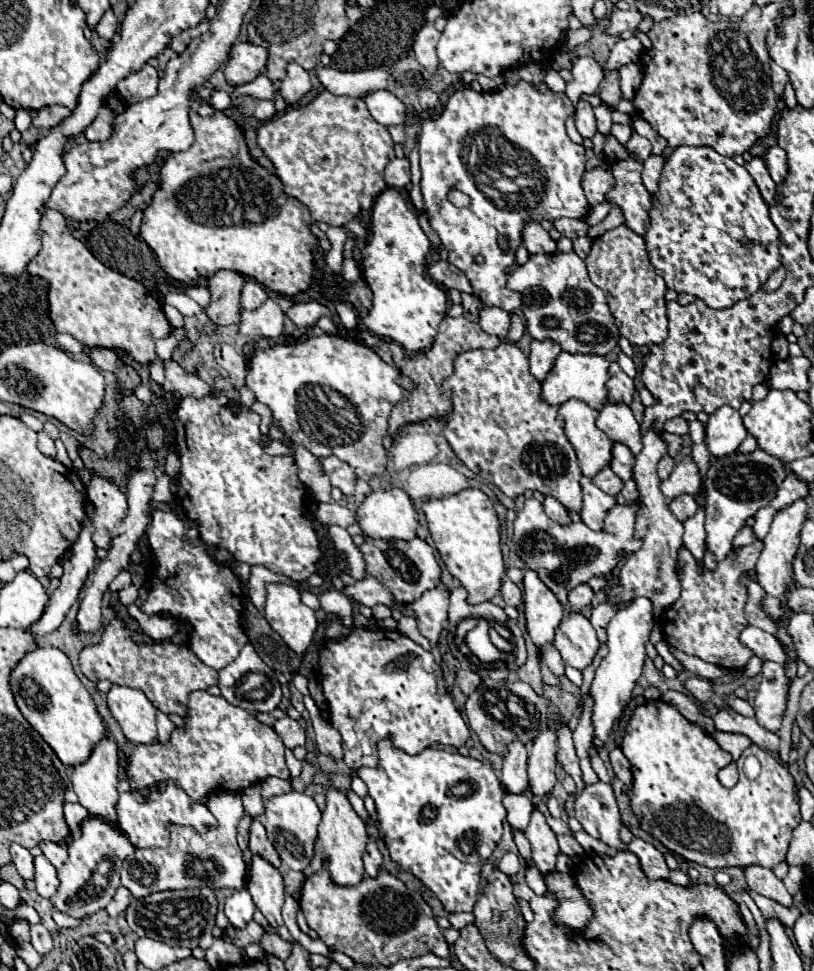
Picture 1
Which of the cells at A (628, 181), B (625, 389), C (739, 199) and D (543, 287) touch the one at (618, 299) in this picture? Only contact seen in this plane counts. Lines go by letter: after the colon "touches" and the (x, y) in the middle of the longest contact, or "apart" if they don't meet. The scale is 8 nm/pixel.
A: touches (633, 230)
B: apart
C: touches (652, 265)
D: touches (605, 296)

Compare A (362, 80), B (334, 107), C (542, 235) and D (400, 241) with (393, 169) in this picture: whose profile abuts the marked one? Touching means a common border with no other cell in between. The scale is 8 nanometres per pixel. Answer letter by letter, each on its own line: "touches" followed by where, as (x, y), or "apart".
A: apart
B: touches (384, 171)
C: apart
D: touches (394, 187)

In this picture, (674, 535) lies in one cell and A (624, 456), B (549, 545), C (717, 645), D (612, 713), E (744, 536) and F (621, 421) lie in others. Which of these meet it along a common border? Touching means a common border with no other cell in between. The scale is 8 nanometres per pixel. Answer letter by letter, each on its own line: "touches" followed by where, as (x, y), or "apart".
A: touches (633, 467)
B: touches (635, 537)
C: touches (677, 579)
D: touches (647, 599)
E: apart
F: touches (642, 445)

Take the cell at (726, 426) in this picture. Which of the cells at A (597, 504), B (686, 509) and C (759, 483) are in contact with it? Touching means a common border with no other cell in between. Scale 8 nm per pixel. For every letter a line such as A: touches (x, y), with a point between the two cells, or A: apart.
A: apart
B: apart
C: touches (724, 455)

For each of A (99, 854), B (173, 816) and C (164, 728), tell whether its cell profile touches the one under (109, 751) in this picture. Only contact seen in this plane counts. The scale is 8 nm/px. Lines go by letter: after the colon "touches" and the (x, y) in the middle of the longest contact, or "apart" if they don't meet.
A: touches (104, 820)
B: touches (116, 809)
C: apart

